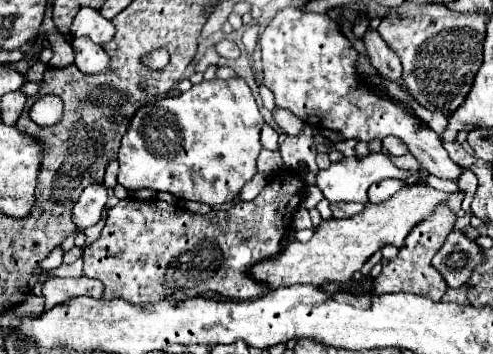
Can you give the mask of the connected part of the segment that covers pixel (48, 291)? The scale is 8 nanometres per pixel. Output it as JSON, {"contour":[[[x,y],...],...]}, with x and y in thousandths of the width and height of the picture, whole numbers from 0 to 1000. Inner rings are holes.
{"contour":[[[99,782],[87,799],[87,845],[91,873],[103,873],[140,839],[152,833],[181,833],[201,845],[209,833],[209,799],[181,782]]]}

